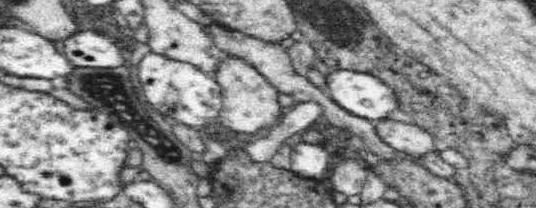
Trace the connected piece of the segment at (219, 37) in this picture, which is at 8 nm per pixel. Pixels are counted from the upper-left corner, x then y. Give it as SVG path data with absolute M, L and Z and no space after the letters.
M219 23L209 25L209 31L211 31L211 37L213 37L215 43L217 43L217 49L219 49L223 55L227 55L227 57L237 57L237 59L241 59L243 63L251 65L251 67L253 67L259 75L263 75L265 81L267 81L269 85L273 85L279 93L285 93L285 95L295 97L295 103L297 103L297 105L299 105L299 103L309 103L309 101L317 103L317 105L323 109L325 119L327 119L333 127L337 127L337 129L345 129L345 131L353 131L355 135L361 137L361 141L365 143L365 147L367 147L369 151L377 153L377 155L383 157L383 159L395 159L395 157L397 157L397 149L393 149L387 141L381 139L381 135L377 133L373 121L359 119L359 117L347 113L347 109L343 109L339 103L335 103L327 93L321 93L319 87L311 85L311 83L309 83L309 77L301 77L301 75L297 75L295 69L293 69L293 61L291 61L287 49L283 49L281 45L271 43L271 41L255 39L255 37L245 35L245 33L241 33L241 31L233 31L233 29L223 27L223 25L219 25Z

